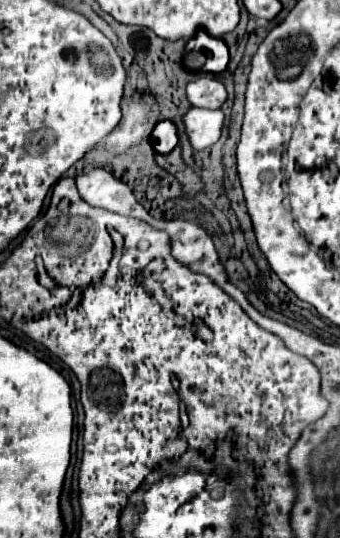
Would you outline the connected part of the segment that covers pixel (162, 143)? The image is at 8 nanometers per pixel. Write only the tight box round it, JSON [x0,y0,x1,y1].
[151,120,177,154]

